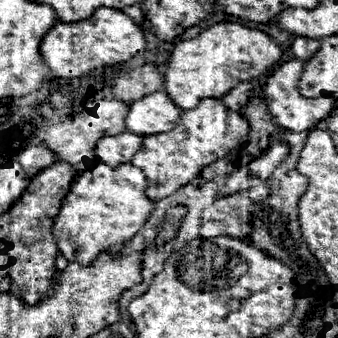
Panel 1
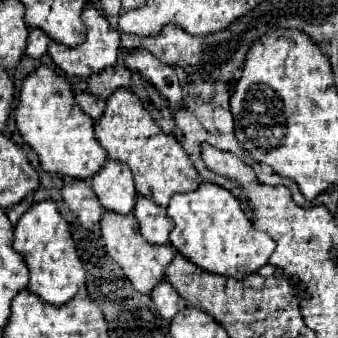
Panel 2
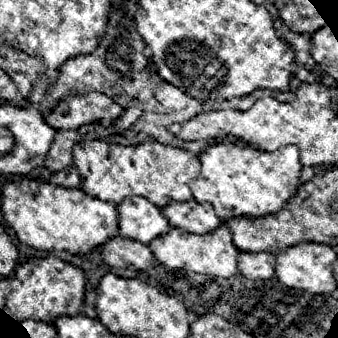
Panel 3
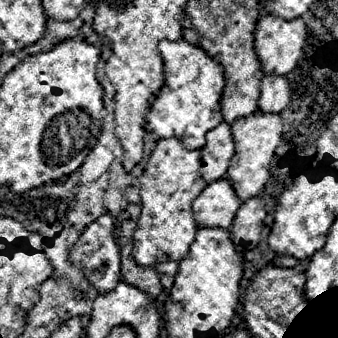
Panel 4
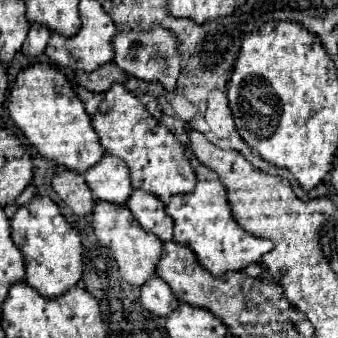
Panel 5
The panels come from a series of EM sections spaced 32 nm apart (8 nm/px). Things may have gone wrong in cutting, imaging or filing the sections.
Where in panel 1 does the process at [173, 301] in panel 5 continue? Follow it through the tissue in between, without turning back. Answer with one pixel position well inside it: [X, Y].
[33, 160]

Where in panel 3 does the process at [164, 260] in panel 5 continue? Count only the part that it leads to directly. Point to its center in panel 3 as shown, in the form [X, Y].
[336, 207]

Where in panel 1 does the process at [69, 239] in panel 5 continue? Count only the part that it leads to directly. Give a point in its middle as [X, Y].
[108, 38]

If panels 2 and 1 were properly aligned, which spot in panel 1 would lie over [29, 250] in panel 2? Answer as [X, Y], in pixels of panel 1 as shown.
[99, 23]

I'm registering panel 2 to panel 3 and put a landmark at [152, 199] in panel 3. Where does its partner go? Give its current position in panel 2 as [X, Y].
[136, 178]

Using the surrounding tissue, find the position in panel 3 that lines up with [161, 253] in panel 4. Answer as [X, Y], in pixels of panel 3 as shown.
[84, 169]

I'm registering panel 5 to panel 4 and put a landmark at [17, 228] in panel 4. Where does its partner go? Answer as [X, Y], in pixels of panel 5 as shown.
[220, 14]

